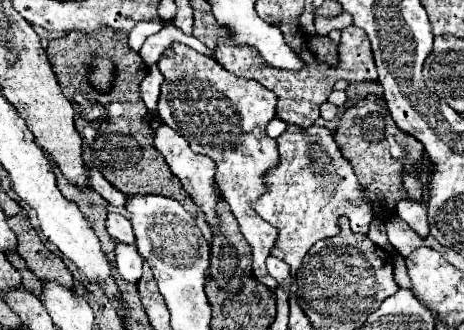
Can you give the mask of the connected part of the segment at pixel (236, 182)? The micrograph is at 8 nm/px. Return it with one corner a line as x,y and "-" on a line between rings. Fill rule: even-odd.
172,43
172,49
174,49
172,59
158,61
162,75
166,77
158,101
158,113
168,127
178,131
190,143
192,151
214,159
218,167
216,171
218,191
222,199
230,205
234,217
238,219
242,235
252,247
254,277
272,291
280,283
286,289
286,293
292,295
294,281
290,275
290,267
282,259
270,255
270,249
278,239
276,237
278,231
252,209
252,203
256,203
260,195
266,193
266,181
264,181
266,171
278,165
280,155
276,137
282,135
288,127
288,123
274,117
278,99
258,81
250,81
226,71
212,57
200,55
182,43
-
266,133
274,139
270,139

